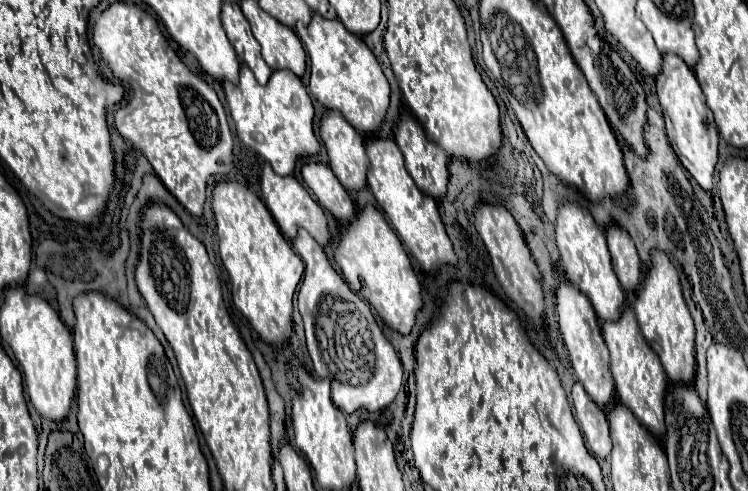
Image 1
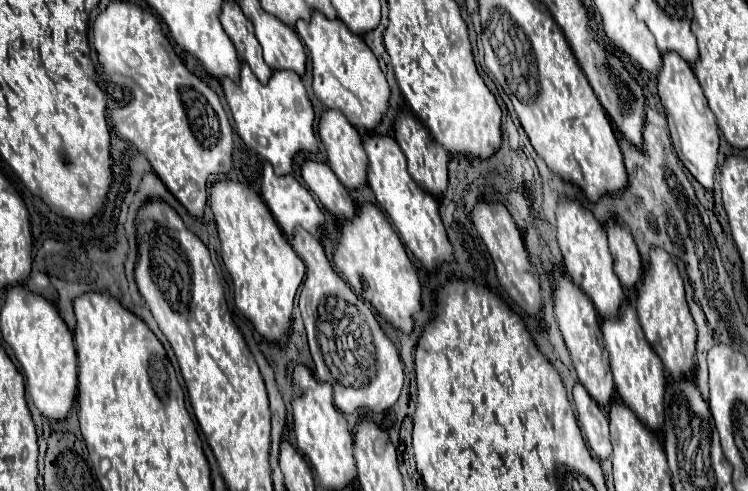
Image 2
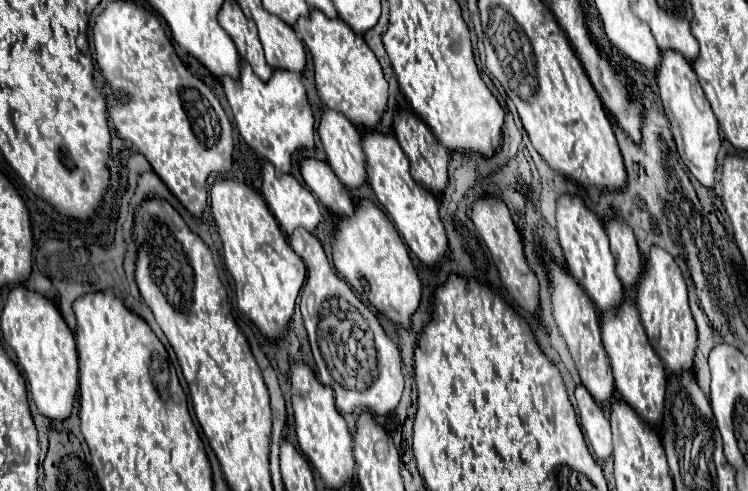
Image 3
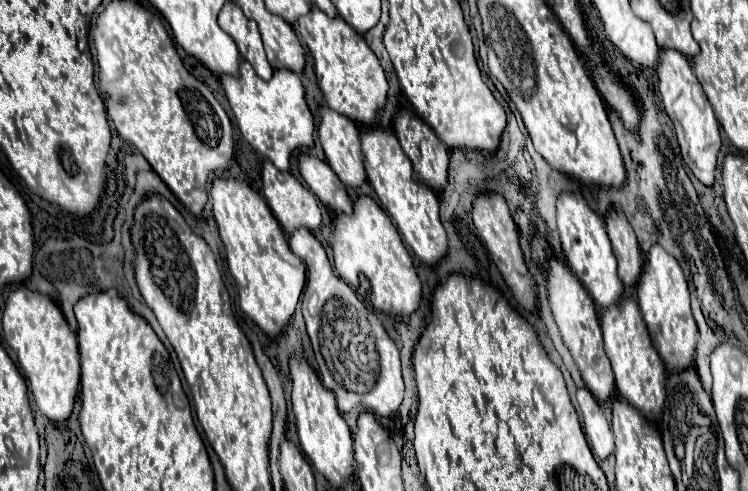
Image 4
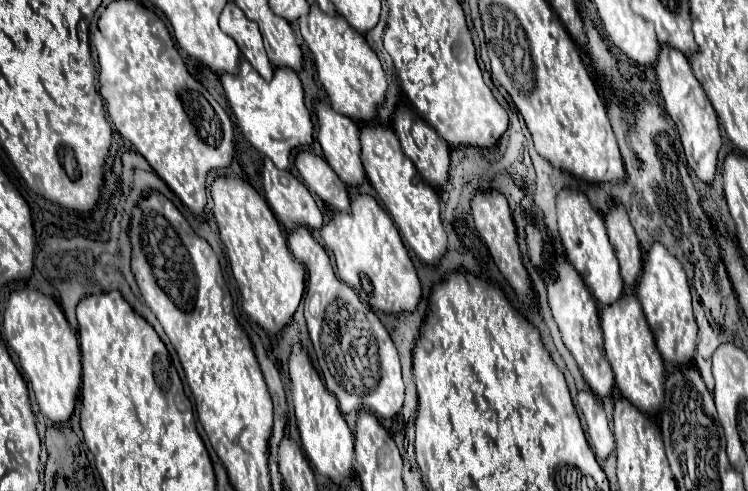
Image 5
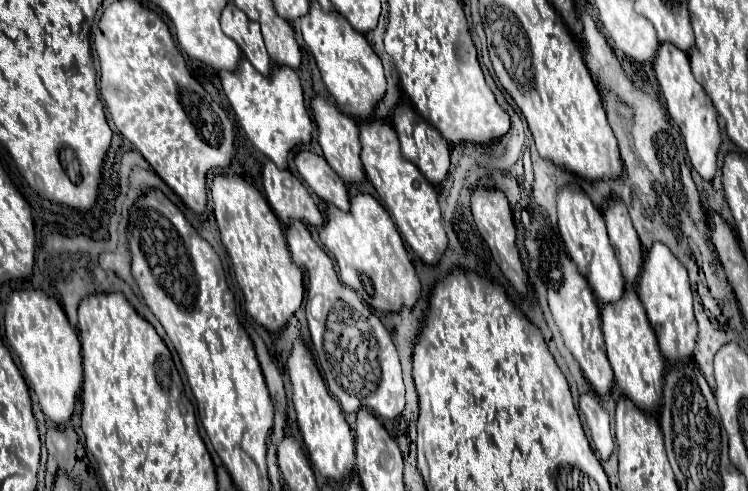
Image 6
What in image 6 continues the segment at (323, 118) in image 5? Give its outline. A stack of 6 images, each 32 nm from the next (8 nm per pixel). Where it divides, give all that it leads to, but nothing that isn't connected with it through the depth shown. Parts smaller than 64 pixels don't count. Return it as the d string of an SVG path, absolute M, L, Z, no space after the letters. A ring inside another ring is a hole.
M314 96L312 98L312 114L318 126L318 142L322 146L326 162L332 166L332 170L344 180L344 182L360 182L364 178L362 162L360 162L360 140L358 140L358 124L340 112L334 102L326 100L324 96Z

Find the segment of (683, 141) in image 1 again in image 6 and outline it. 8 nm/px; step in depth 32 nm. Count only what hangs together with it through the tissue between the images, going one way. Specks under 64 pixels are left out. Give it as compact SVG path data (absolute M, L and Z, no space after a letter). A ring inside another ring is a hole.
M662 44L654 58L654 72L658 78L660 90L666 98L668 112L670 112L672 120L680 126L692 166L698 170L698 174L704 180L712 180L716 174L716 154L718 154L718 148L722 142L720 128L718 128L718 114L716 114L712 100L704 92L704 88L692 76L688 54L672 44Z

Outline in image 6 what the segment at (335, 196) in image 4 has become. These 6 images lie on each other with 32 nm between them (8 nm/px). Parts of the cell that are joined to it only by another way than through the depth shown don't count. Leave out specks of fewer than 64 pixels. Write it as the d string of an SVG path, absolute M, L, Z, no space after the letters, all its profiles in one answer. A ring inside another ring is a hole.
M298 152L294 164L302 180L316 192L318 198L338 206L340 210L350 208L346 184L340 180L340 176L336 176L336 172L332 172L332 168L322 156L314 152Z

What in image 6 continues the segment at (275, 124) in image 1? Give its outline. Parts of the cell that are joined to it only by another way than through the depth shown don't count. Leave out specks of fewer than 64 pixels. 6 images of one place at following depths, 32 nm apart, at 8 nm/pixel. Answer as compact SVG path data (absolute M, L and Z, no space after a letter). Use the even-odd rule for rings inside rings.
M242 58L234 72L222 70L220 80L226 98L230 100L230 106L236 112L236 118L244 128L248 140L262 154L266 154L278 168L286 168L288 152L294 146L312 140L312 120L304 106L302 86L296 72L288 66L276 64L272 66L270 76L262 76L252 68L252 64L246 58Z

